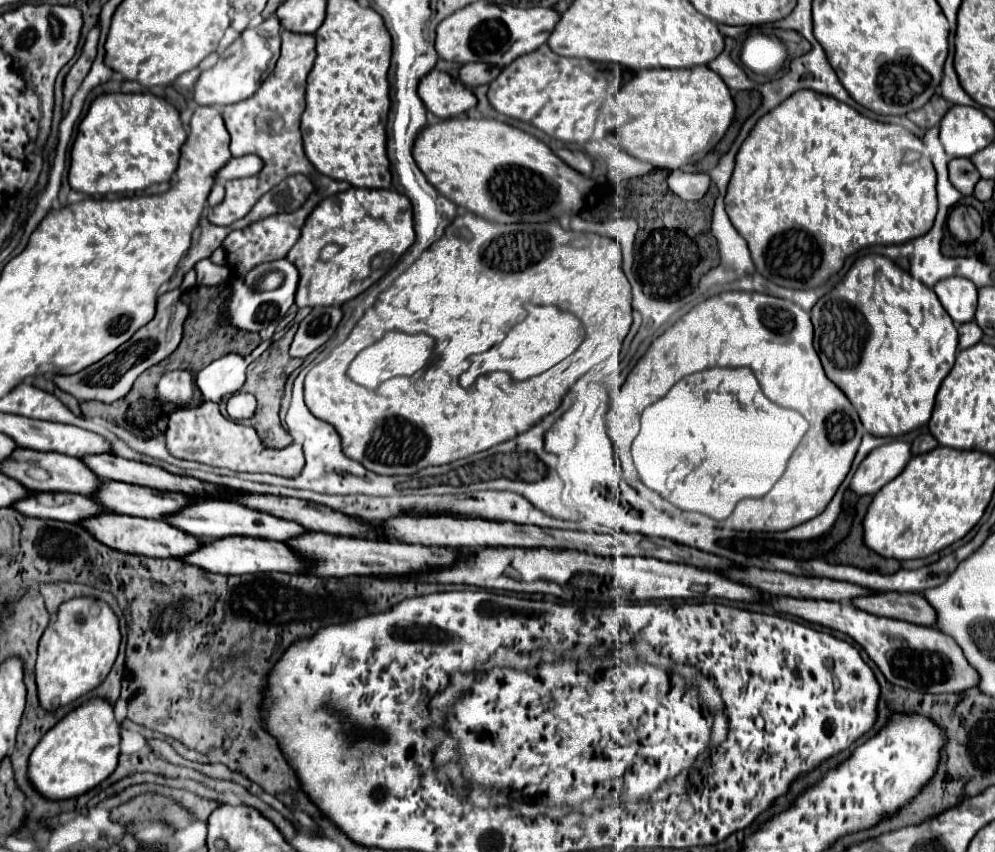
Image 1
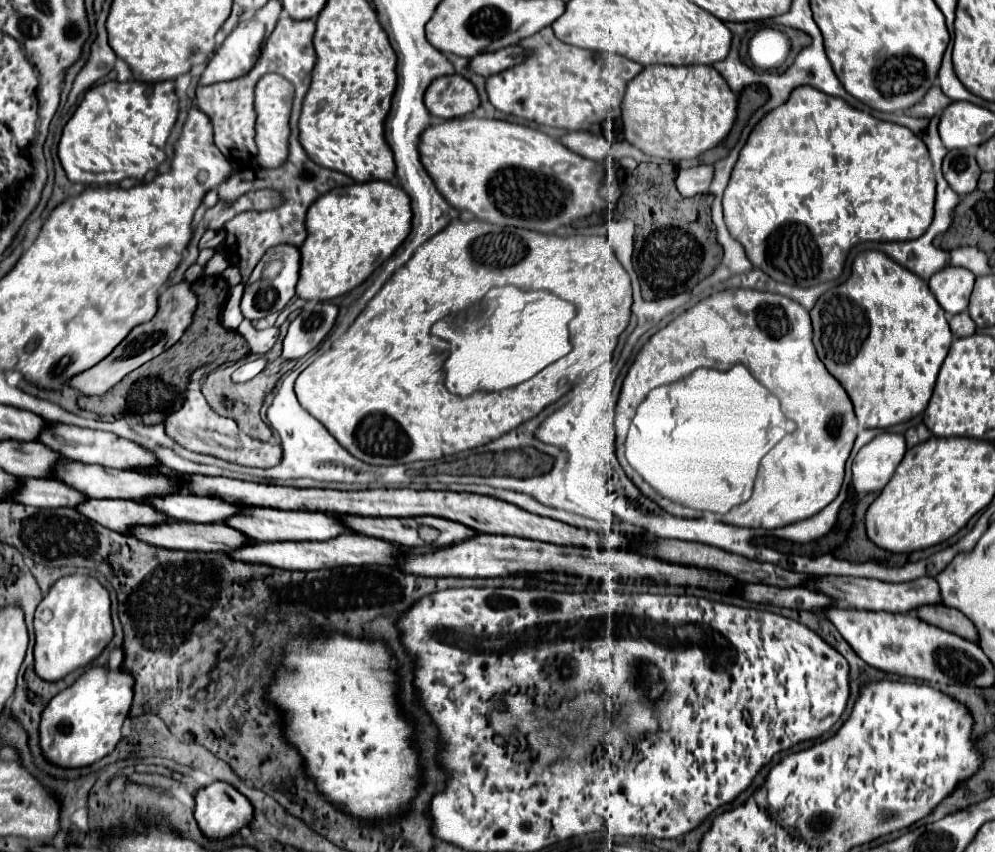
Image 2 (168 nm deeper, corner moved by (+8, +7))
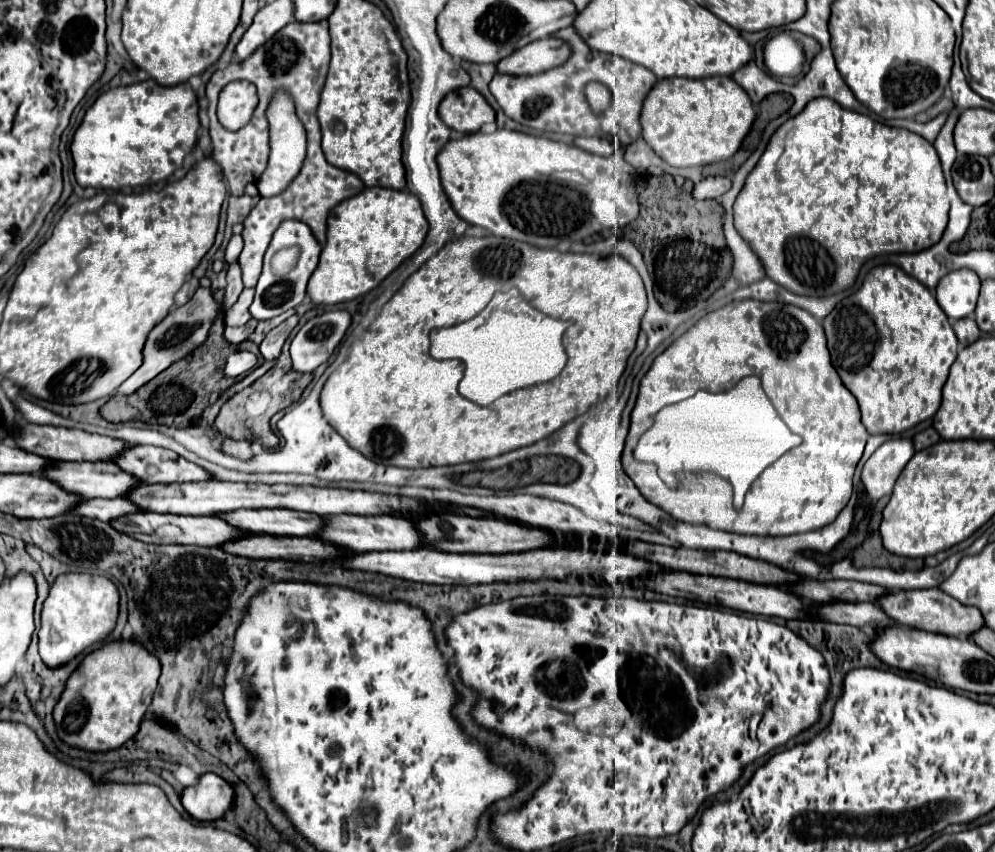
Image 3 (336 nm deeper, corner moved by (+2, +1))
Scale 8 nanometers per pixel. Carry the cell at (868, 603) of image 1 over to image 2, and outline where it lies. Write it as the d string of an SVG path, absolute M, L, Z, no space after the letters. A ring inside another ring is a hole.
M941 605L941 607L919 607L917 609L917 615L931 623L931 625L937 625L945 631L951 631L959 637L965 637L973 643L979 643L979 633L977 633L977 627L957 609L953 607L947 607L947 605Z

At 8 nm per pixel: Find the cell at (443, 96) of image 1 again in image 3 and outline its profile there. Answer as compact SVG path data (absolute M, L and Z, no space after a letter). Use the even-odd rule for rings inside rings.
M471 85L447 93L439 105L439 117L449 129L459 133L479 131L481 125L495 121L495 111Z

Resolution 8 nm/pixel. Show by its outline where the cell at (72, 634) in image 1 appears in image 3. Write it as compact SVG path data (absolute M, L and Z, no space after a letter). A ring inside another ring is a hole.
M87 573L59 575L43 603L39 629L39 655L49 669L63 667L95 643L103 643L115 629L119 591L111 579Z

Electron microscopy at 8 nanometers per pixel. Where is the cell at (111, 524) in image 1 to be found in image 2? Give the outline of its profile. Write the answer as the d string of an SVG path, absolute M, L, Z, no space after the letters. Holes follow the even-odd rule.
M169 523L169 527L157 527L157 531L137 531L139 539L169 549L197 549L197 551L221 551L231 553L249 543L249 537L225 523Z

